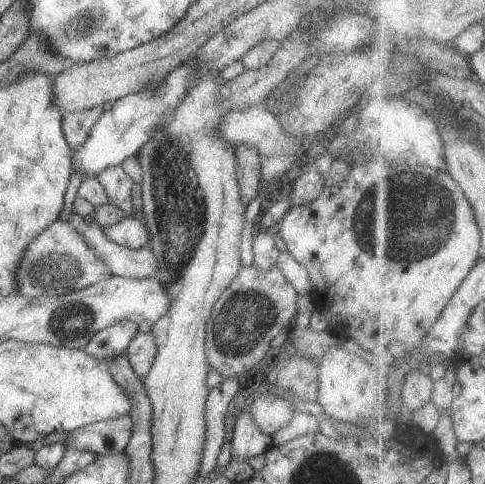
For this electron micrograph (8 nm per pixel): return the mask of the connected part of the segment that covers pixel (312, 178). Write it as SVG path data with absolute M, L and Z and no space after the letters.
M313 165L304 168L301 175L296 178L289 196L292 208L309 206L314 198L319 198L327 183L326 176L318 172Z

